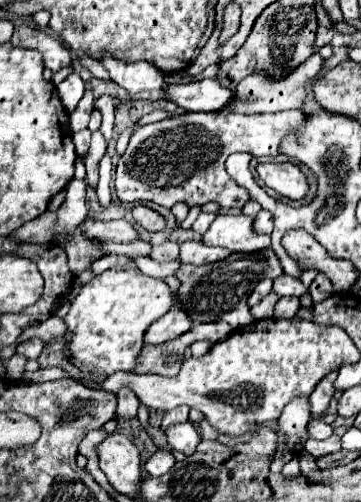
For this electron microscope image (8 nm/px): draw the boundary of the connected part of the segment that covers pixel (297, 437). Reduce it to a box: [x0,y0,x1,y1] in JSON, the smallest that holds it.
[279,398,311,454]

